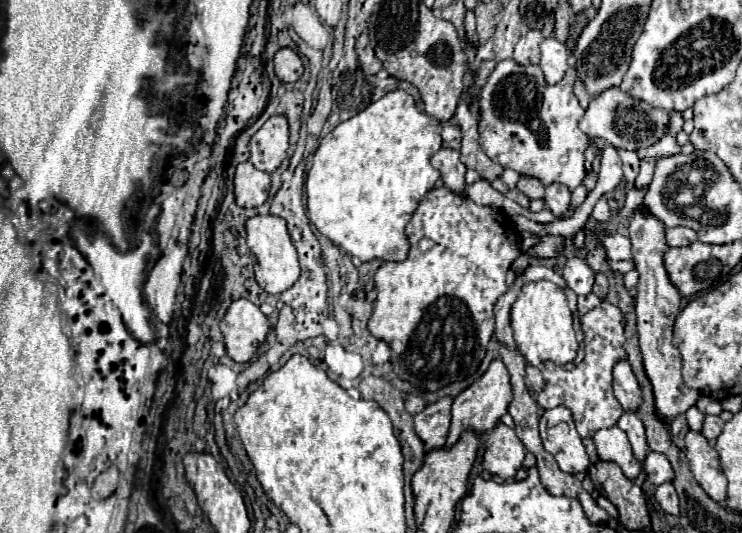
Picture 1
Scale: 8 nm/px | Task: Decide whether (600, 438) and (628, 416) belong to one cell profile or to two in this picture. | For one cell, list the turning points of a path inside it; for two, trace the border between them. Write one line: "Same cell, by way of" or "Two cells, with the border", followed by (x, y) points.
Two cells, with the border (617, 425), (626, 432), (636, 458), (643, 463)

